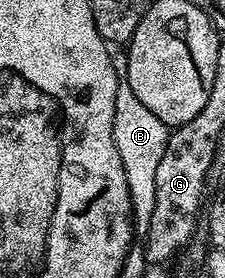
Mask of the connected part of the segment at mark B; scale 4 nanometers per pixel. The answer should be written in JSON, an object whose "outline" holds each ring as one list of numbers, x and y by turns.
{"outline":[[128,54,113,55,113,64,118,78,115,93,115,121,113,122,113,136,115,149,119,149,119,161,123,161,123,173,127,173,127,189,131,193,131,216,133,230,138,236,144,237,151,225,151,213,155,210,155,173,159,161,163,157,163,149,167,149,170,128,165,126,131,89,128,79,124,78,129,64]]}

